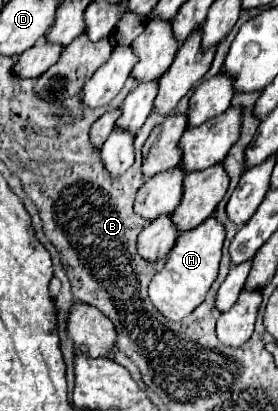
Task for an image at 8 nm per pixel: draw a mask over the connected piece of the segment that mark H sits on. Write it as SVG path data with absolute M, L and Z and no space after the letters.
M208 218L200 228L194 228L192 232L186 232L184 236L178 236L174 248L168 254L168 260L164 268L152 278L148 286L148 296L154 304L154 308L168 320L184 320L192 310L204 300L208 288L218 276L218 262L222 256L222 242L224 242L224 226Z

